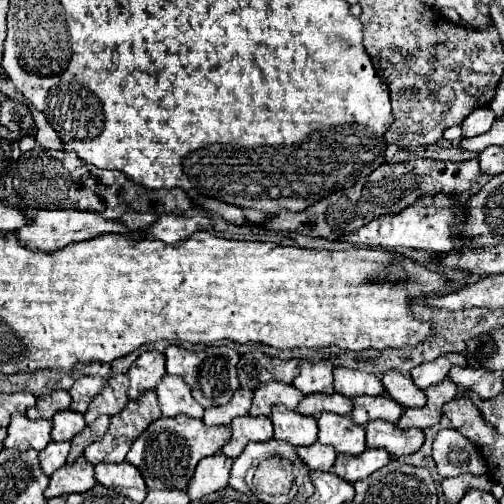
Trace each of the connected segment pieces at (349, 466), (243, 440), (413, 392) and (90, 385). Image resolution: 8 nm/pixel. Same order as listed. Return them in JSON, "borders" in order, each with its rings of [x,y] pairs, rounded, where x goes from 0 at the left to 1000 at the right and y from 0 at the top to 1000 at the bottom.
{"borders":[[[[722,893],[710,905],[698,901],[671,901],[663,921],[663,940],[683,948],[687,956],[706,956],[718,948],[730,948],[738,937],[754,933],[774,917],[774,901],[766,893]]],[[[472,825],[456,841],[460,869],[440,889],[440,901],[472,909],[492,877],[532,877],[540,873],[540,837],[528,825]]],[[[774,734],[758,746],[758,762],[766,770],[766,782],[778,794],[790,794],[790,802],[798,802],[798,810],[837,810],[845,802],[841,778],[821,766],[813,746]]],[[[165,746],[157,750],[137,772],[143,786],[143,810],[151,817],[171,817],[175,798],[198,778],[202,766],[210,764],[212,754],[194,746]]]]}

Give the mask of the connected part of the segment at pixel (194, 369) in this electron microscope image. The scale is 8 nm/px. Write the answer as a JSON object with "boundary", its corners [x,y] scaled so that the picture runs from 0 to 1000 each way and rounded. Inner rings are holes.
{"boundary":[[[337,687],[329,694],[329,734],[333,742],[349,742],[361,746],[377,770],[381,770],[381,786],[393,802],[401,802],[405,810],[421,810],[421,806],[440,806],[452,802],[460,782],[472,774],[476,758],[468,746],[468,722],[476,714],[476,702],[464,690],[452,687],[417,687],[401,698],[377,698],[353,687]]]}

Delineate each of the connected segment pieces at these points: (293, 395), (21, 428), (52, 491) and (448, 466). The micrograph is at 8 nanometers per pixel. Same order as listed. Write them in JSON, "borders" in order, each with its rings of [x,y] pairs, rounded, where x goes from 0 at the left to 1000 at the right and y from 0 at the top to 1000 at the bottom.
{"borders":[[[[520,762],[520,770],[504,774],[504,798],[496,817],[536,817],[544,802],[563,802],[575,813],[587,813],[599,794],[599,778],[591,778],[579,762]]],[[[24,825],[16,845],[16,865],[8,873],[8,889],[32,893],[83,893],[103,873],[99,869],[103,841],[99,833],[56,833],[52,825]]],[[[159,905],[147,921],[127,921],[99,944],[99,960],[87,984],[99,992],[143,976],[175,976],[187,960],[187,925],[167,905]]],[[[901,849],[869,857],[857,885],[857,909],[877,948],[909,944],[921,937],[964,940],[964,917],[956,913],[948,889]]]]}

